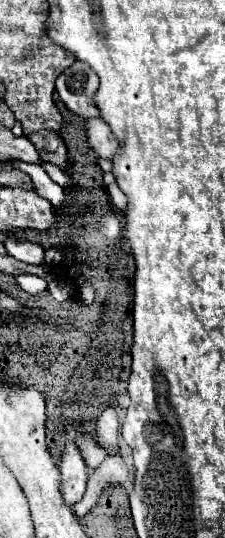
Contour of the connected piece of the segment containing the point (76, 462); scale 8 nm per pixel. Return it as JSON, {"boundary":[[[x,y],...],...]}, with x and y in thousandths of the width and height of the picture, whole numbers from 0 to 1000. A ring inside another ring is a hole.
{"boundary":[[[298,818],[289,833],[280,833],[262,874],[280,885],[289,929],[307,929],[307,937],[324,941],[333,933],[360,929],[360,922],[378,914],[378,896],[387,896],[387,866],[324,818]]]}

